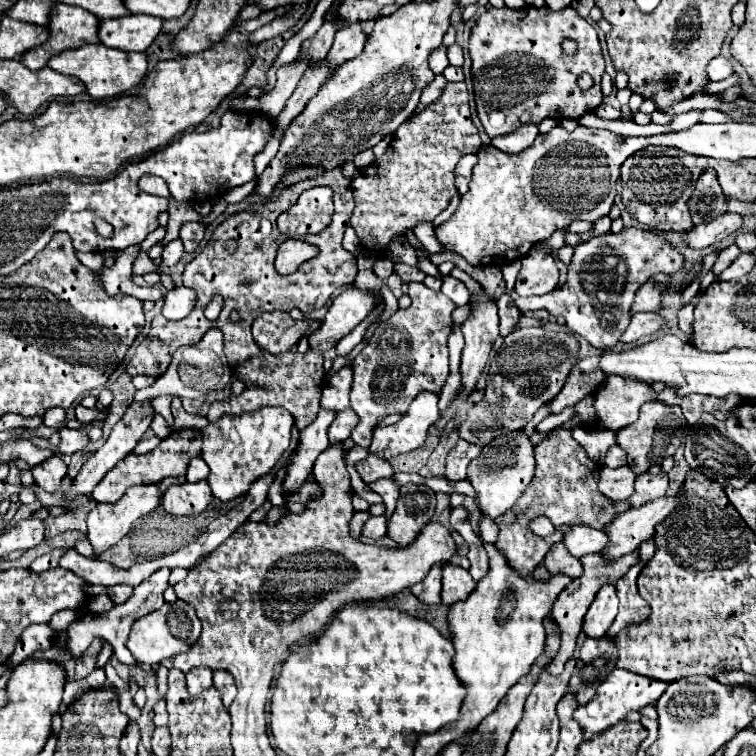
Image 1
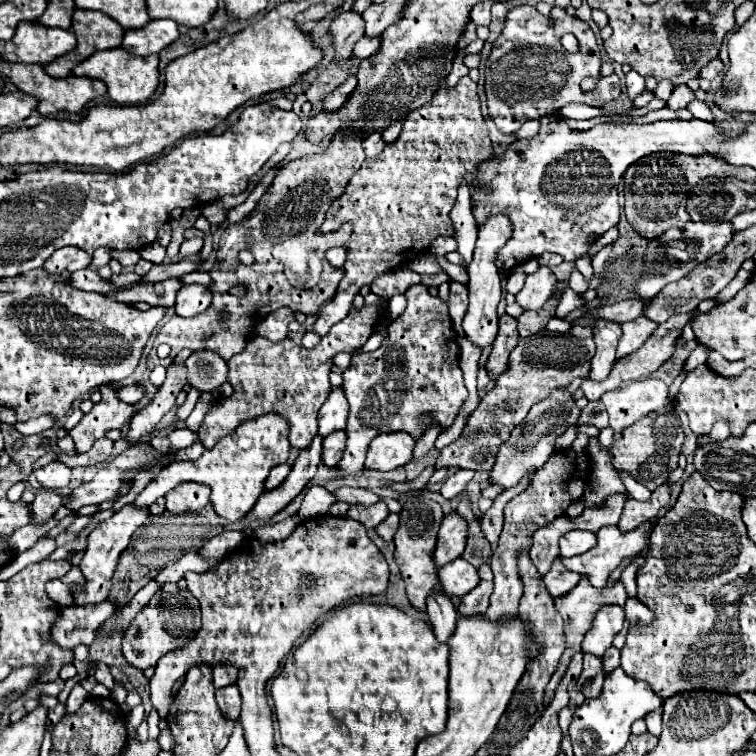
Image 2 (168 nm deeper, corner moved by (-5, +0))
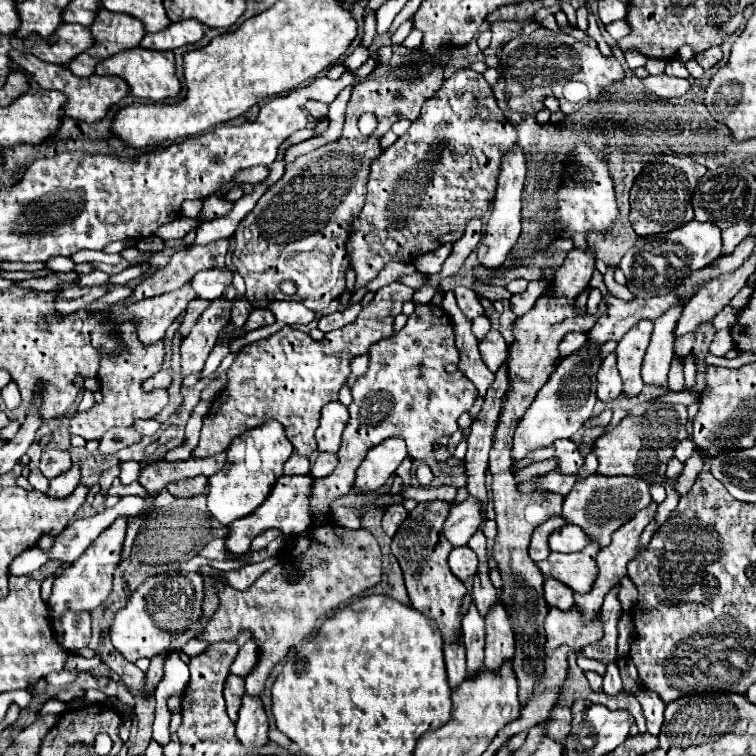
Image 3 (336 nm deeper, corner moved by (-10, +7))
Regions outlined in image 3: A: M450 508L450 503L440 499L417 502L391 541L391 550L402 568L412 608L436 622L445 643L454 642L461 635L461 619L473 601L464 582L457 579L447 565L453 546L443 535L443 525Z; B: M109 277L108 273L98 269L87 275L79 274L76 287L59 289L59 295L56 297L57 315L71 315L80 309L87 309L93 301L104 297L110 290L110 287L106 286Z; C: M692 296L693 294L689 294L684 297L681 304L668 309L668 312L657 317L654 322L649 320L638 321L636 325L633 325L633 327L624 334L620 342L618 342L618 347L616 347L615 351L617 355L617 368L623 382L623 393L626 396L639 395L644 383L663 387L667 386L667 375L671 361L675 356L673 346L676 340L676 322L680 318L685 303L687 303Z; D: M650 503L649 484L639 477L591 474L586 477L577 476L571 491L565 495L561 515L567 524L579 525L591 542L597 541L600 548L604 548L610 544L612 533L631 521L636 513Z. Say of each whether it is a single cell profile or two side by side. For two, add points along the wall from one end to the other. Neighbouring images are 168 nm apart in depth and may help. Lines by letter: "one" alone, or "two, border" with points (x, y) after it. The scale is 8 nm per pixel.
A: one
B: two, border (76, 286), (98, 284), (105, 286)
C: two, border (653, 322), (648, 344), (640, 365), (640, 375), (644, 382)
D: one

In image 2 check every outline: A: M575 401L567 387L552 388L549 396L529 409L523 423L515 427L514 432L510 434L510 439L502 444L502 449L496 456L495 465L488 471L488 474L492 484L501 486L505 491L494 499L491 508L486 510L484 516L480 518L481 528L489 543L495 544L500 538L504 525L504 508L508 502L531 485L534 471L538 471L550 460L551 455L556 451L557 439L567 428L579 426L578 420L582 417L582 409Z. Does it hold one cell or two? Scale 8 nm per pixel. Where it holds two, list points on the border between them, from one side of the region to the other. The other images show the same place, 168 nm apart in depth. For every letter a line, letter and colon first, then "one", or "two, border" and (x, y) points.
A: two, border (533, 471), (528, 472), (514, 486), (505, 490)

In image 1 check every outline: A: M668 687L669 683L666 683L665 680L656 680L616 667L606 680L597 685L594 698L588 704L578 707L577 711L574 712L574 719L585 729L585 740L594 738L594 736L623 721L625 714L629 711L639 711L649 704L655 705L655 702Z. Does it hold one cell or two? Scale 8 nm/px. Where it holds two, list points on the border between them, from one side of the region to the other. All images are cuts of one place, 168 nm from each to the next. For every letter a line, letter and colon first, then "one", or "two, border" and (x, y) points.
A: one

